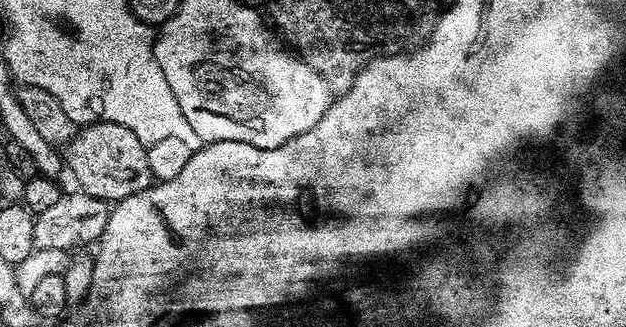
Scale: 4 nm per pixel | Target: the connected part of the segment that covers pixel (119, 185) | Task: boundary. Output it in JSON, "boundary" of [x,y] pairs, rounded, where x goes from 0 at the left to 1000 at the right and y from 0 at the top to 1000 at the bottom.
{"boundary":[[[149,373],[120,394],[118,422],[102,450],[102,508],[118,529],[126,584],[181,624],[236,578],[248,554],[236,514],[233,450],[196,379]]]}

